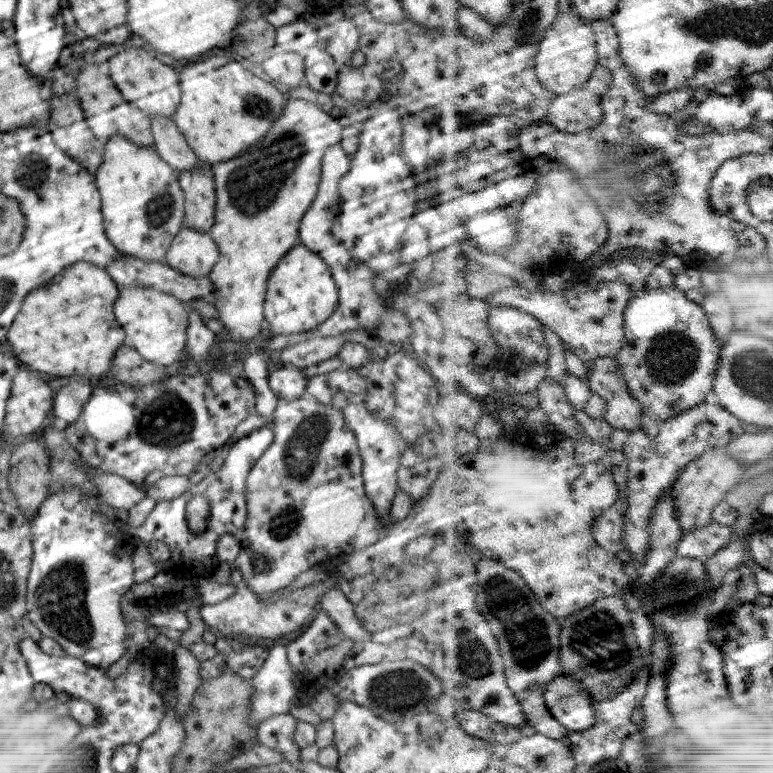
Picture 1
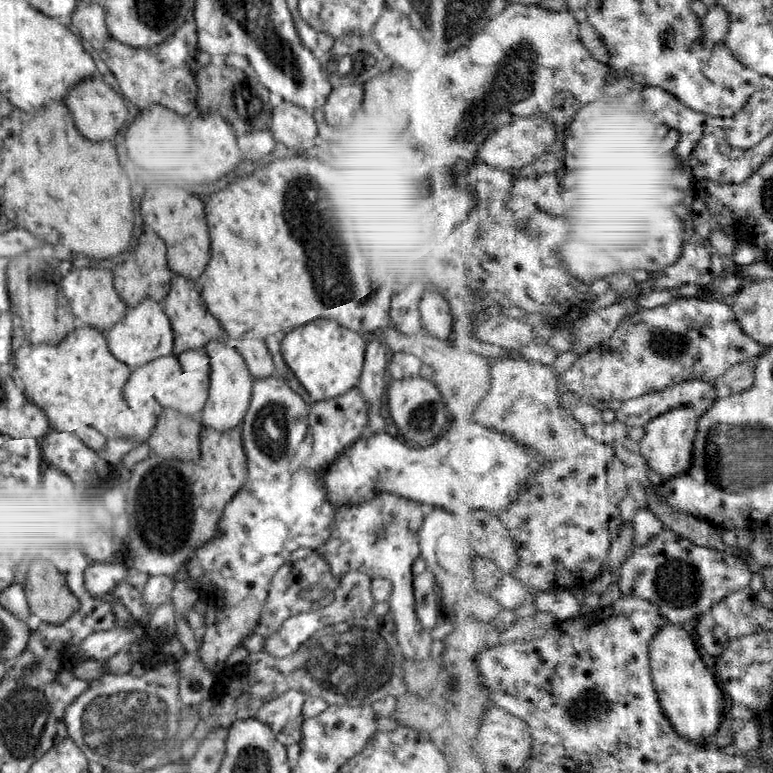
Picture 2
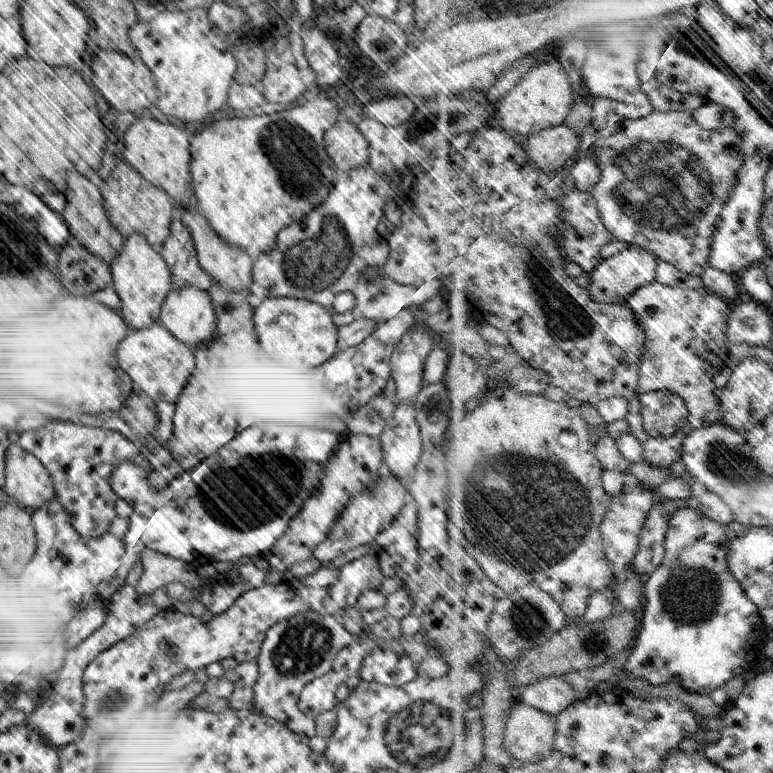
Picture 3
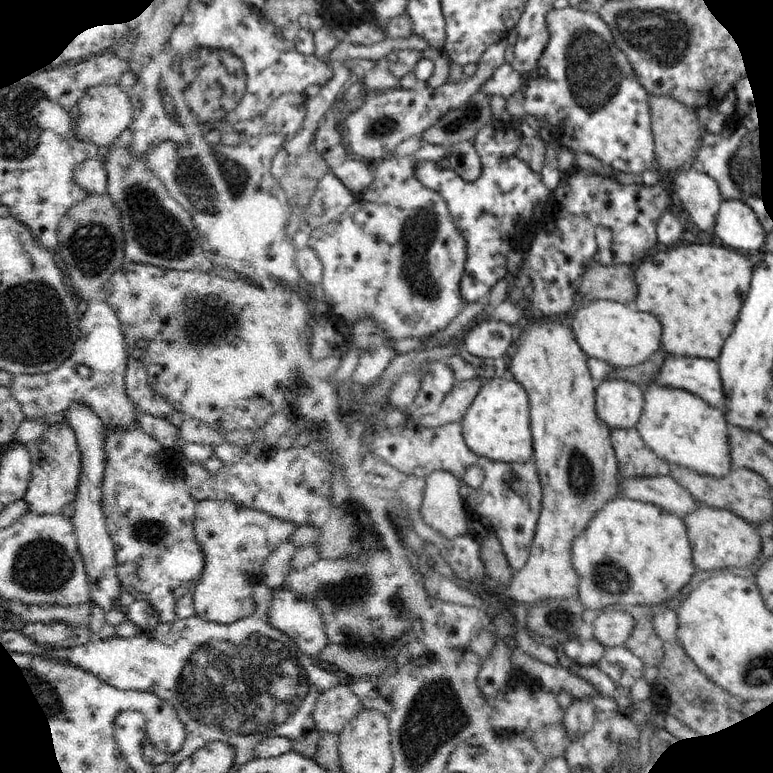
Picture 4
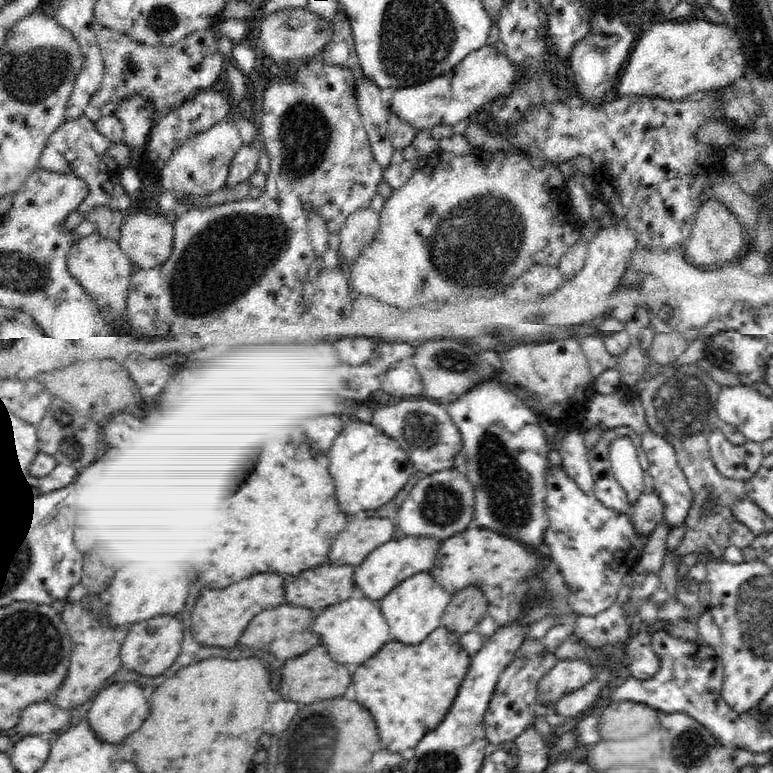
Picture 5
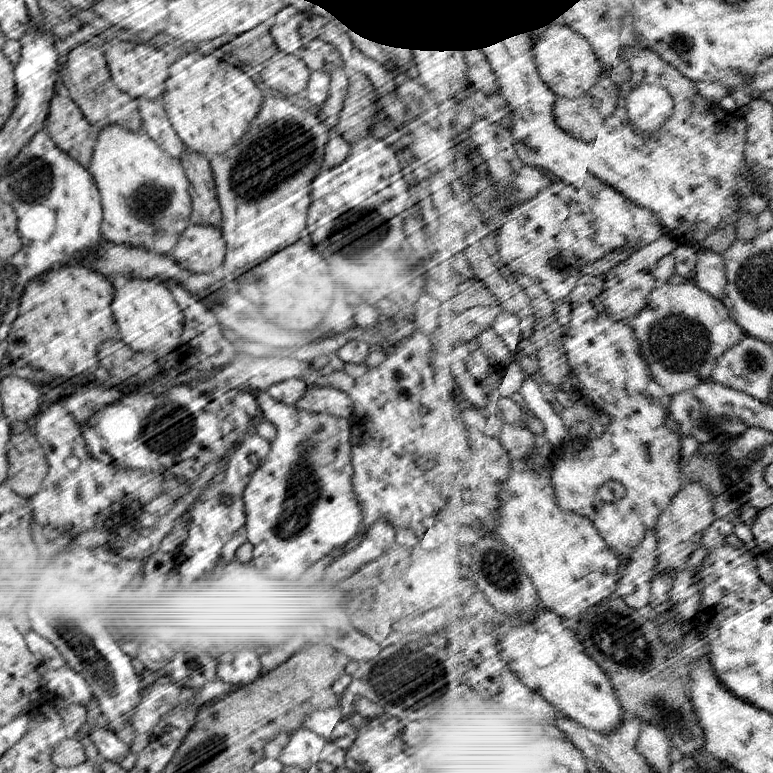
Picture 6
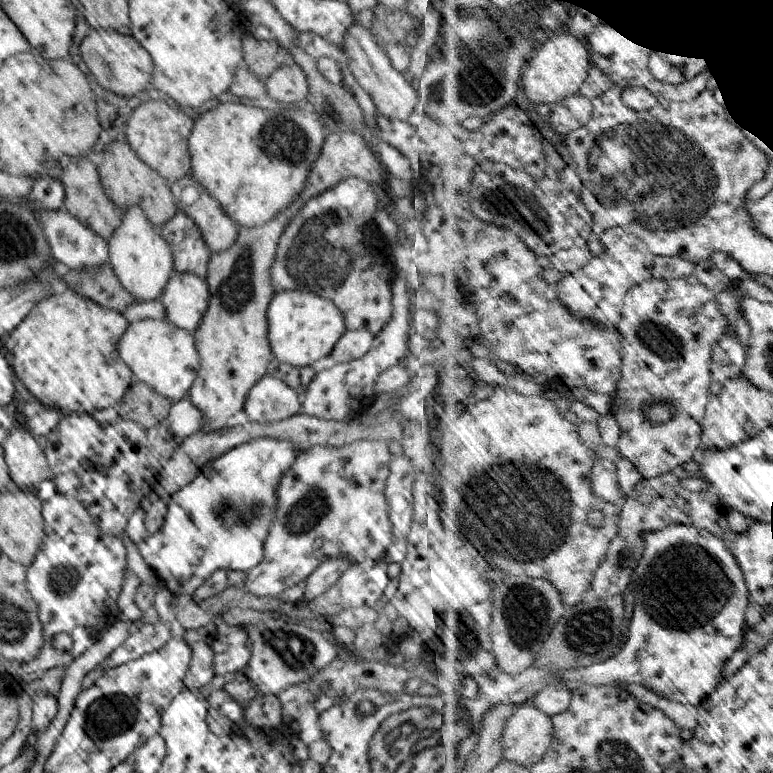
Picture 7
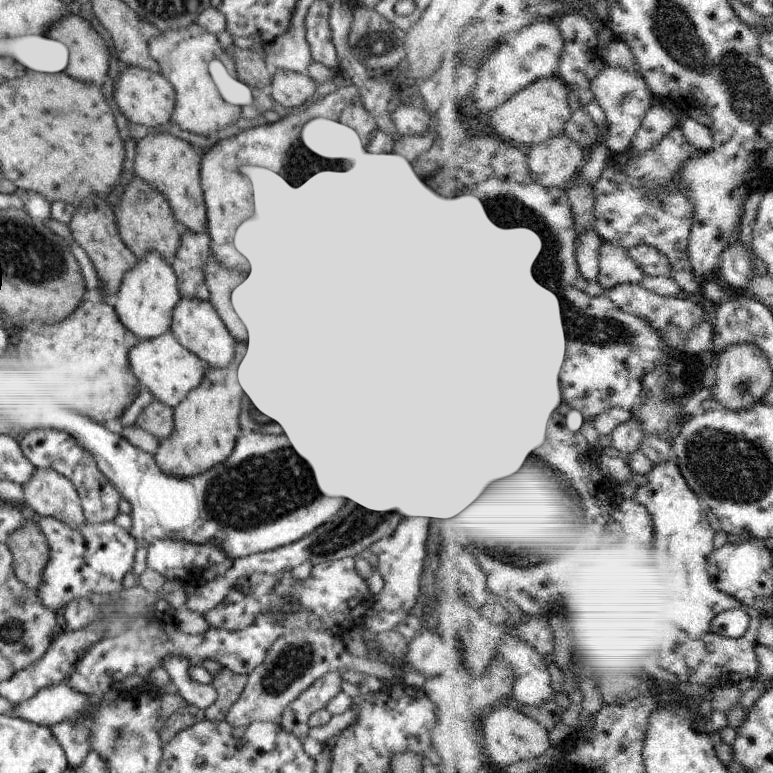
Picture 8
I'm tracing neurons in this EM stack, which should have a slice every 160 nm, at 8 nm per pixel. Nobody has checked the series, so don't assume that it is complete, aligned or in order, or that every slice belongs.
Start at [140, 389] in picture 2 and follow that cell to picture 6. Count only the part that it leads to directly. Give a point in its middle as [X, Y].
[149, 320]

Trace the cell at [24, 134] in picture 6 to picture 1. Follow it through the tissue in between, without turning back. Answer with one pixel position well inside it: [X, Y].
[39, 37]

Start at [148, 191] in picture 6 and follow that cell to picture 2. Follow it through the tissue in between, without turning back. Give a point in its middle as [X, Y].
[144, 334]

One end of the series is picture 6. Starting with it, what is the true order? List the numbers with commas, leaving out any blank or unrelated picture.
6, 1, 4, 7, 3, 8, 5, 2

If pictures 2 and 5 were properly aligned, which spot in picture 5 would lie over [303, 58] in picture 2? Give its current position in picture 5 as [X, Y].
[74, 489]

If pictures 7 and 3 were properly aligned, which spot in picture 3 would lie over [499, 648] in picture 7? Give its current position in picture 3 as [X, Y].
[506, 652]

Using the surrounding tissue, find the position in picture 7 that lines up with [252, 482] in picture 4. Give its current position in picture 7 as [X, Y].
[549, 348]

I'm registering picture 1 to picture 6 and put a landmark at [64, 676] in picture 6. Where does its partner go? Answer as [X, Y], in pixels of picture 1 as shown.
[68, 666]

